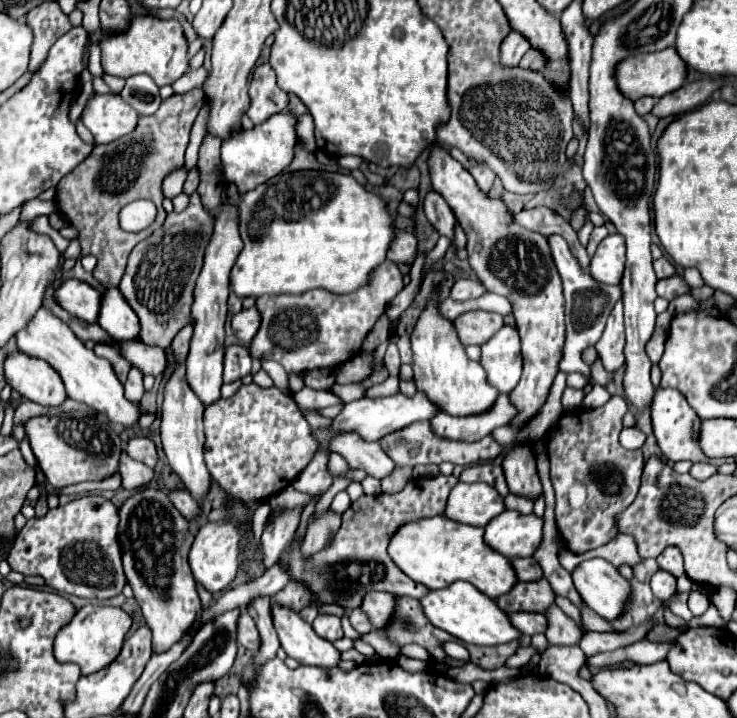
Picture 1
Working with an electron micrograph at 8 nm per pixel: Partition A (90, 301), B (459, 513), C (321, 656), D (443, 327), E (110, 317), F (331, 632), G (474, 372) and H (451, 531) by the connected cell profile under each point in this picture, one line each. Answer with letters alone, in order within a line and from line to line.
A
B
C
D G
E
F
H

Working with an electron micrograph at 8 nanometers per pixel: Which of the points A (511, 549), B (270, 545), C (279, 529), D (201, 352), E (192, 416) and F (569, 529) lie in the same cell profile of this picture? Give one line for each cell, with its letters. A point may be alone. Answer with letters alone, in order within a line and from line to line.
A
B C
D
E
F

